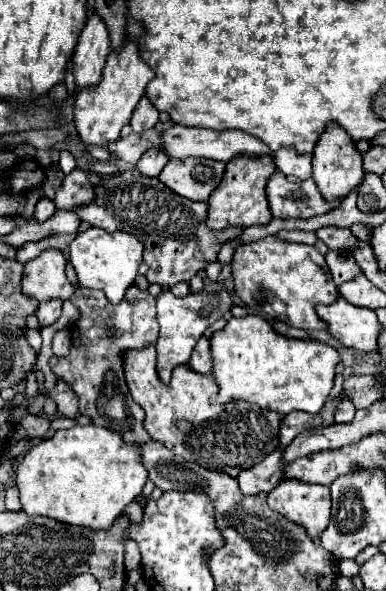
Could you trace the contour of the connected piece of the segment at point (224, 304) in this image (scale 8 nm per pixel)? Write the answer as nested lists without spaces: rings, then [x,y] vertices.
[[[203,278],[203,282],[205,282],[205,286],[201,292],[191,292],[185,298],[177,298],[175,294],[171,294],[171,290],[165,290],[157,298],[157,320],[161,326],[159,340],[155,344],[155,348],[157,348],[157,374],[165,384],[169,382],[171,370],[177,364],[189,362],[189,356],[191,356],[197,340],[207,330],[207,326],[211,326],[213,322],[223,318],[223,314],[227,314],[233,308],[231,294],[223,282],[213,282],[209,278]]]

